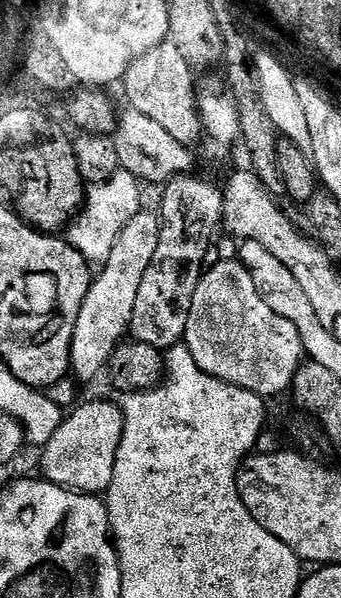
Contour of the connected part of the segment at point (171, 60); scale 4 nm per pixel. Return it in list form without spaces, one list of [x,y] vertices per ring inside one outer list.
[[[169,41],[162,43],[131,63],[124,76],[126,83],[126,99],[133,110],[144,113],[144,117],[152,117],[176,141],[194,145],[204,132],[200,126],[196,106],[196,79],[190,63],[180,57],[176,45]]]

